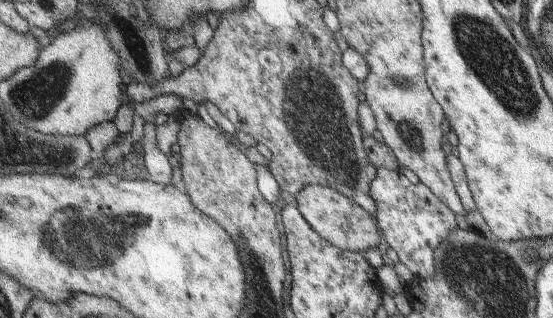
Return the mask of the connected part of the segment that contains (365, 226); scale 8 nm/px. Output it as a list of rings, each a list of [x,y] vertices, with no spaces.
[[[318,184],[302,188],[295,196],[296,208],[300,210],[301,217],[312,226],[314,232],[324,241],[328,241],[338,249],[346,251],[362,252],[366,248],[374,248],[380,242],[380,234],[376,230],[374,220],[366,214],[356,202],[348,200],[340,192]]]

